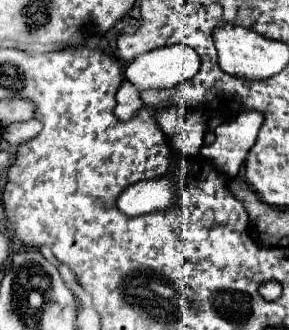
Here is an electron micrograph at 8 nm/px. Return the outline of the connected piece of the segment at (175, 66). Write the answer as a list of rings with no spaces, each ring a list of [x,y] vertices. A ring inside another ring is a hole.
[[[166,46],[144,52],[128,62],[126,78],[142,92],[148,88],[174,88],[196,76],[200,68],[198,54],[184,46]]]

